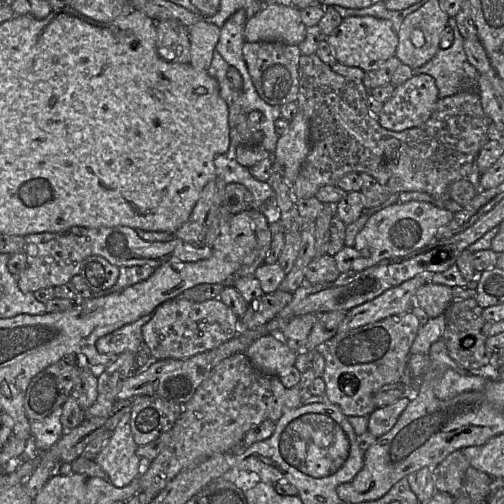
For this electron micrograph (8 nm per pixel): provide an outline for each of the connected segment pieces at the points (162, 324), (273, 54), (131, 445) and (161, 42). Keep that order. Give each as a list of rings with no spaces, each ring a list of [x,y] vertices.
[[[176,297],[165,301],[142,327],[142,336],[152,361],[187,359],[215,349],[239,332],[239,318],[220,299],[193,302]]]
[[[246,42],[243,56],[259,96],[270,105],[296,102],[299,92],[298,68],[301,52],[296,45],[282,42]]]
[[[131,410],[124,413],[118,425],[113,431],[109,442],[103,447],[100,453],[94,459],[103,471],[107,474],[109,481],[115,487],[125,487],[129,485],[133,479],[140,476],[143,466],[148,466],[150,461],[140,458],[136,454],[138,448],[134,441],[133,434],[130,427]]]
[[[177,20],[156,21],[156,45],[161,58],[176,63],[190,63],[188,28]]]

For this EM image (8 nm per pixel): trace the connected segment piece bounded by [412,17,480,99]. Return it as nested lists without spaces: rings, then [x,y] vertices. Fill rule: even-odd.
[[[450,17],[448,25],[454,32],[454,42],[447,49],[439,49],[425,65],[412,69],[413,74],[427,74],[434,78],[438,97],[443,99],[460,91],[477,90],[479,72],[467,60],[462,37],[456,20]]]

